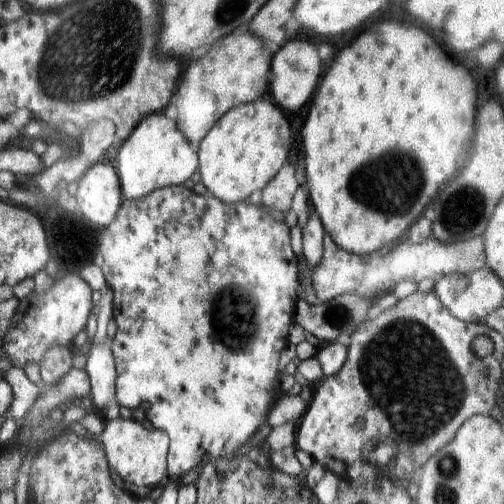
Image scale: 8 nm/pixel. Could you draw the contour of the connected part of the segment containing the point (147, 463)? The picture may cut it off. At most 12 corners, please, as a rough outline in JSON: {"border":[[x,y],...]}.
{"border":[[138,416],[107,420],[99,440],[125,484],[168,478],[169,437]]}

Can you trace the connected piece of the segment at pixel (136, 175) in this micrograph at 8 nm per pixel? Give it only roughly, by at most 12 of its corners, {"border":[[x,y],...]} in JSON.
{"border":[[147,115],[118,144],[123,199],[199,170],[175,120]]}

